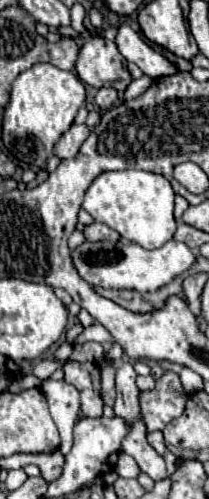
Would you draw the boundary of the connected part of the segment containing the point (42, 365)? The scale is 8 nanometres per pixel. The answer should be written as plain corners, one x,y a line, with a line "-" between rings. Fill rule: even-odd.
40,360
40,362
34,366
32,374
34,374
36,378
40,378
40,380
46,380
46,378
50,378
50,374
52,374
54,370
58,370
58,368
62,368
62,366
64,366
64,362
58,362
58,360

